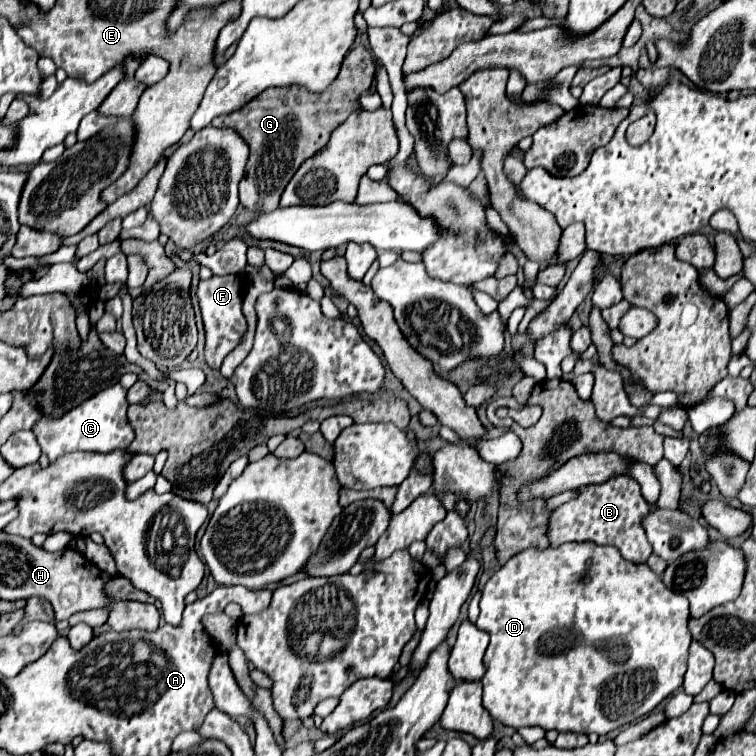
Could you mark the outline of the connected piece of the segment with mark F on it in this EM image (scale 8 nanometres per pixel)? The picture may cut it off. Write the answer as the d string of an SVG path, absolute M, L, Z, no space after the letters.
M237 274L227 276L211 276L209 280L199 280L197 284L197 298L201 306L201 318L205 326L205 360L211 368L219 368L223 358L239 344L241 336L245 334L247 322L241 312L243 298L247 292L247 282Z

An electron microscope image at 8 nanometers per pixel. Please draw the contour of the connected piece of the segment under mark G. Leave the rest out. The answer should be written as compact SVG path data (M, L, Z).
M359 46L345 56L341 72L329 90L313 94L305 90L295 92L293 88L269 88L255 96L251 104L245 104L241 110L219 116L211 122L213 126L235 128L251 148L245 178L239 184L239 198L245 208L253 212L271 212L279 204L283 188L301 162L327 144L329 134L337 124L341 124L351 112L361 110L359 96L369 88L373 72L375 64L371 54Z

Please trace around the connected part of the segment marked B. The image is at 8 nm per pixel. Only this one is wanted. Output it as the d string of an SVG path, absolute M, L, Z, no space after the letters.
M611 476L611 480L605 480L603 484L589 484L587 488L579 488L575 498L551 512L547 524L549 546L557 548L565 542L593 540L597 544L617 546L621 556L629 562L647 562L653 548L645 536L643 518L651 510L651 504L643 498L641 486L633 476Z

